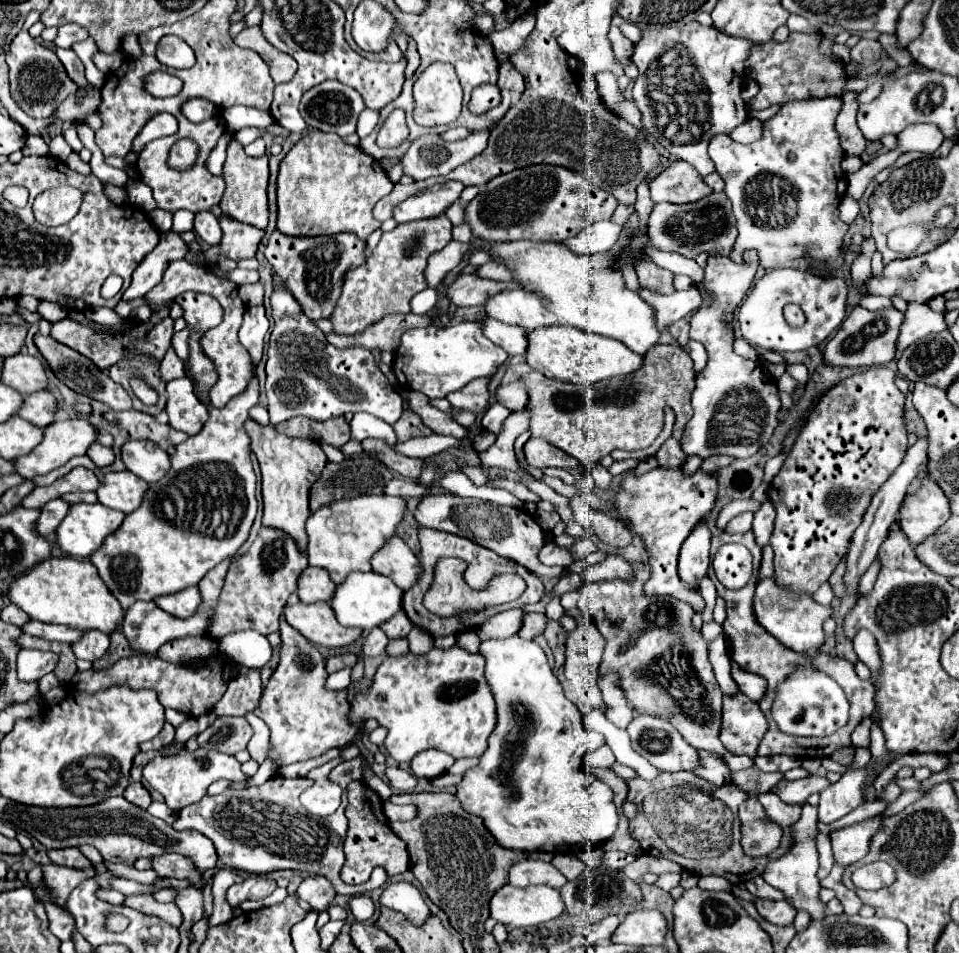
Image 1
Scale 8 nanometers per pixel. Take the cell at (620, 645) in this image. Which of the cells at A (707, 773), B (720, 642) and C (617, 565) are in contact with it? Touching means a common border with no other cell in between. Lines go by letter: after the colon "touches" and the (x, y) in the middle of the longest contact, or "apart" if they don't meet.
A: touches (718, 753)
B: touches (712, 669)
C: touches (619, 578)

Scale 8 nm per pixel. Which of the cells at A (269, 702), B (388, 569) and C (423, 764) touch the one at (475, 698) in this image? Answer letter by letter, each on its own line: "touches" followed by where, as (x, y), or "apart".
A: touches (350, 719)
B: apart
C: touches (434, 749)

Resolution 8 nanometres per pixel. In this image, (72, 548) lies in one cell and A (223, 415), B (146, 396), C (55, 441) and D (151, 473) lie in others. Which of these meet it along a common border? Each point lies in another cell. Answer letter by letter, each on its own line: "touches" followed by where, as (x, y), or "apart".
A: touches (108, 536)
B: apart
C: apart
D: apart

